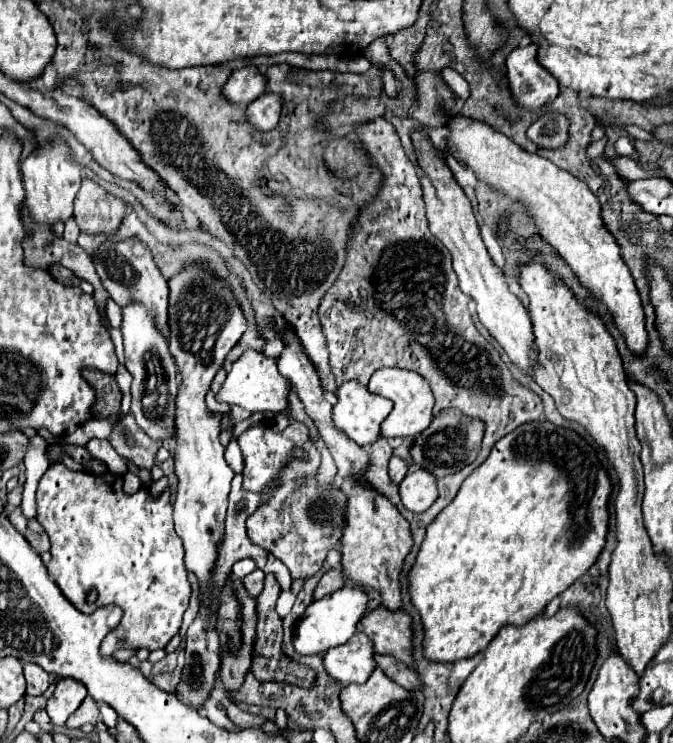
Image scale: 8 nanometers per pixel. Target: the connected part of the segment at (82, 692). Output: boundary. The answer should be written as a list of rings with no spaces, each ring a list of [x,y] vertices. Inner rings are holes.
[[[62,679],[56,685],[54,695],[46,703],[46,711],[50,715],[52,725],[64,725],[66,719],[80,707],[84,697],[88,695],[84,683],[74,679]]]

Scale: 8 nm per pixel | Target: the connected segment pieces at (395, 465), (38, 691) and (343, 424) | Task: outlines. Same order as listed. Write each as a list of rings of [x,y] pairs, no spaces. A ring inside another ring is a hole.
[[[392,457],[390,459],[390,479],[392,479],[392,483],[400,483],[404,477],[406,477],[406,473],[408,473],[408,465],[400,459],[400,457]]]
[[[36,663],[24,665],[24,677],[26,677],[26,693],[28,695],[42,695],[50,685],[50,675]]]
[[[350,379],[346,383],[342,383],[338,389],[336,389],[336,405],[332,409],[332,419],[334,419],[334,425],[344,431],[354,443],[358,443],[360,447],[366,447],[370,443],[374,443],[378,437],[380,437],[380,423],[384,421],[384,417],[388,417],[388,413],[392,411],[392,401],[386,399],[386,397],[380,397],[380,395],[374,395],[370,393],[360,381],[356,379]]]

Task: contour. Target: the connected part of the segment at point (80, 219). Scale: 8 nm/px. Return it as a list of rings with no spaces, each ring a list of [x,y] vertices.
[[[88,179],[82,181],[82,187],[74,199],[74,219],[78,229],[86,235],[114,237],[126,211],[128,207],[120,199],[108,195],[102,187]]]

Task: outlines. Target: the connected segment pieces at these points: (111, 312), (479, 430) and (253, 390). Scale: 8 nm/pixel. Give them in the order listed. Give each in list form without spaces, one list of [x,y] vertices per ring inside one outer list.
[[[108,299],[106,305],[106,314],[110,325],[114,328],[120,329],[122,323],[121,308],[113,302],[114,301],[112,299]]]
[[[442,409],[440,415],[432,419],[430,427],[424,429],[414,439],[414,445],[410,449],[412,463],[436,477],[452,475],[476,459],[476,455],[480,453],[482,435],[484,435],[484,423],[480,419],[470,419],[458,413],[458,431],[456,431],[456,409]]]
[[[244,351],[238,361],[234,361],[232,369],[226,375],[224,385],[216,393],[218,403],[226,403],[230,407],[238,405],[240,409],[248,413],[256,411],[270,411],[270,413],[280,413],[286,409],[286,395],[288,395],[288,381],[278,373],[276,369],[276,359],[270,359],[262,355],[260,351]]]

